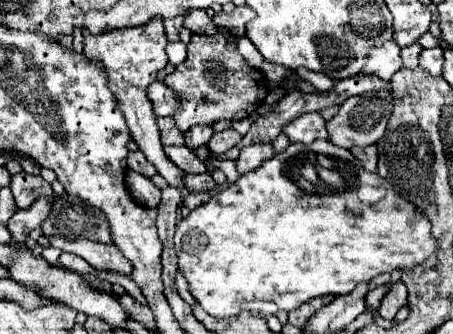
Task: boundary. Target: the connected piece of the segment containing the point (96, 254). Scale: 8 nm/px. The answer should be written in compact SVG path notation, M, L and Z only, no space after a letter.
M54 236L50 238L50 246L84 258L96 270L116 270L124 276L132 276L132 270L134 270L130 260L126 260L114 244L100 244L90 240L66 240L66 238Z

